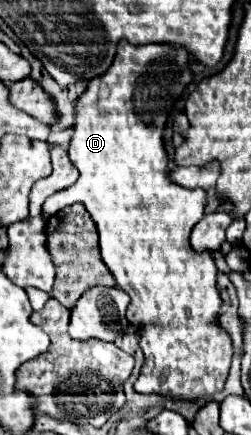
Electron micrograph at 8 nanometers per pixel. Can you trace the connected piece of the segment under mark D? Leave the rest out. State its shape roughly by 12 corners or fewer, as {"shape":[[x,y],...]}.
{"shape":[[118,43],[74,101],[68,155],[132,299],[134,389],[222,391],[232,343],[206,191],[170,179],[194,55]]}

